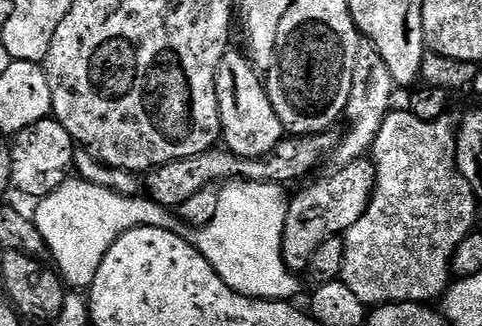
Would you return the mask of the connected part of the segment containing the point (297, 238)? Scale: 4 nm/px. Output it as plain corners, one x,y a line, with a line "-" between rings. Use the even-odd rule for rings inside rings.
372,158
356,159
336,169
338,171
326,179
314,178
305,185
310,187
302,186
302,191
289,200
287,221
283,225
283,255
286,265
294,273
308,272
311,257
315,257
319,245
336,235
344,236
351,225
367,213
367,205
377,184
377,169

